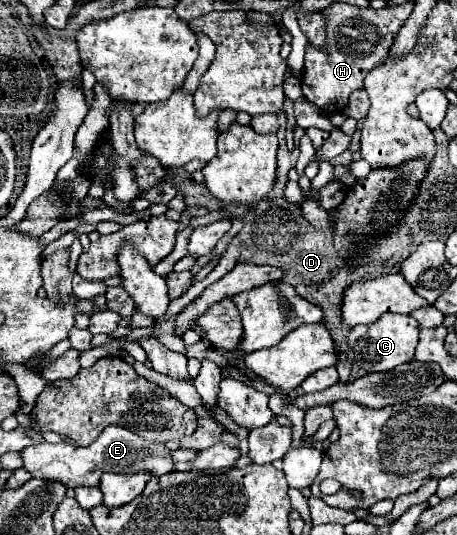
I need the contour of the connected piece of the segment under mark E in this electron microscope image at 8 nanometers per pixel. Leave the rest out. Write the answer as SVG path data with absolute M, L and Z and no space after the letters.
M107 426L105 432L91 444L91 446L71 446L67 442L59 444L33 444L21 450L23 468L33 474L33 478L45 480L59 480L69 488L77 486L97 486L101 472L137 472L149 470L153 476L161 476L173 470L173 460L169 458L169 450L163 444L151 444L137 436L135 432L121 428L121 426Z

